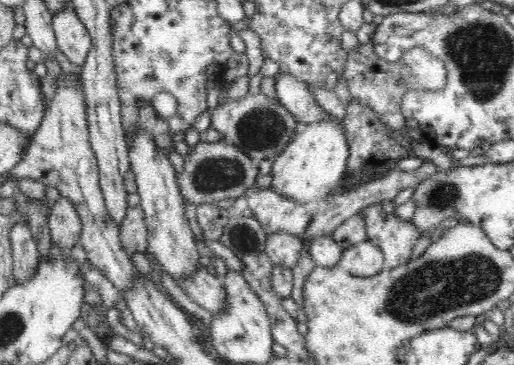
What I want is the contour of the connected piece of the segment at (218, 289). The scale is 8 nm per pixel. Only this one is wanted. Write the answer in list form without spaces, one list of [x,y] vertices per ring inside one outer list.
[[[203,268],[193,277],[183,278],[178,285],[192,301],[210,311],[211,315],[224,310],[226,291],[223,277],[211,275]]]

